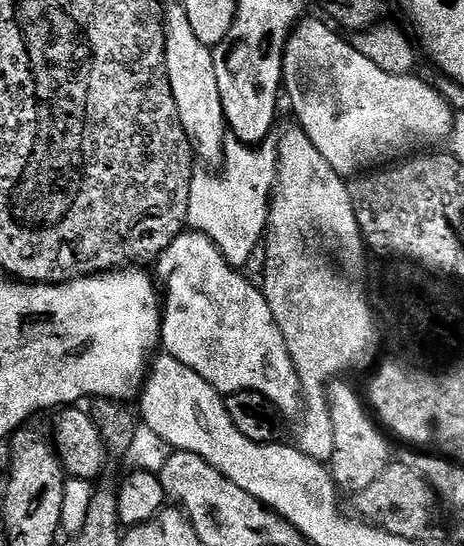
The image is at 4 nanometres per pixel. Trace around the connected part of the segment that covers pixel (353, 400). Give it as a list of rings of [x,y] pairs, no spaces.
[[[333,382],[328,385],[330,422],[334,422],[334,454],[330,461],[330,471],[337,489],[355,494],[370,482],[374,482],[378,474],[382,474],[382,470],[390,463],[390,457],[388,444],[384,441],[385,433],[370,415],[361,393],[359,396],[350,385],[340,383],[344,382]]]

